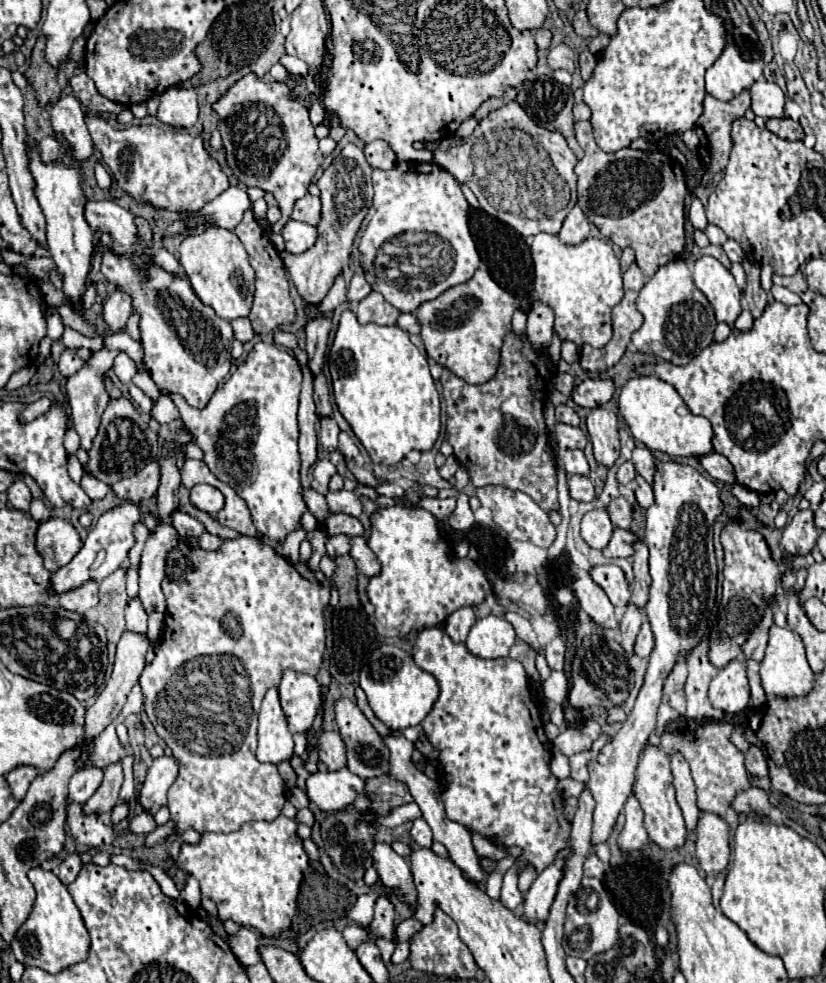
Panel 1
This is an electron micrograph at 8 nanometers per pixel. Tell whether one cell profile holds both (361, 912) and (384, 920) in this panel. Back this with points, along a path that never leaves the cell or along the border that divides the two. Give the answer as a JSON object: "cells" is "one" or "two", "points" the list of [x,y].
{"cells":"two","points":[[368,928],[373,919],[373,910],[376,901],[382,896],[389,898]]}

